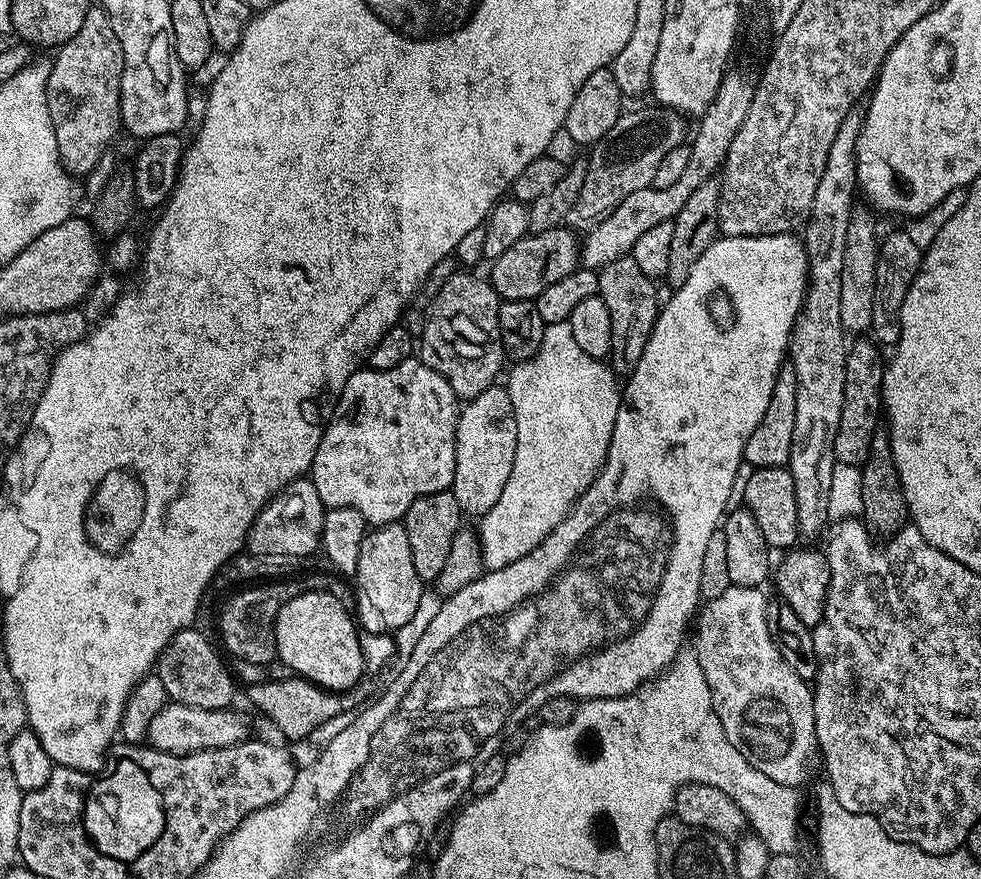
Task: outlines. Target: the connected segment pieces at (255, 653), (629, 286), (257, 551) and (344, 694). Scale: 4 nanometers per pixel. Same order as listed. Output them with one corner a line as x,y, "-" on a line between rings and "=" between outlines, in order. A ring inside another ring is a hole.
339,575
332,576
308,576
305,580
289,579
287,582
264,582
258,587
248,588
245,592
240,592
228,605
224,608
224,613
220,616
220,636
224,639
224,644
228,647
227,655
229,657
237,656
240,660
245,660
248,664
268,664
271,660
277,659
276,654
276,619
282,610
282,606
286,606
286,602
290,602
290,598
294,598
303,592
329,592
334,594
334,598
338,598
342,602
342,606
352,610
356,608
356,593
351,587
348,588
343,579
=
631,255
619,256
599,269
598,275
598,295
602,302
606,302
606,310
610,310
610,364
617,373
628,374
635,368
638,358
642,358
662,308
661,301
656,301
657,285
646,274
642,274
642,270
638,270
638,262
634,262
=
310,478
291,480
288,487
256,513
256,521
248,531
246,548
251,555
290,554
297,558
317,555
322,538
322,522
326,509
=
303,678
288,679
292,680
264,680
261,684
252,684
248,688
249,702
285,736
285,741
307,741
314,734
315,728
322,726
322,722
327,722
329,718
335,718
338,714
356,712
369,699
364,686
329,690

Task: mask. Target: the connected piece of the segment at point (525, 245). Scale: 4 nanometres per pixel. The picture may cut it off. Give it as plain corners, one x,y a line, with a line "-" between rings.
561,226
554,230
534,232
523,236
521,240
514,242
514,246
510,246
510,250
506,250
506,254
502,254
497,258
497,260
491,261
491,286
494,291
500,295
501,301
535,301
536,296
538,294
542,294
542,290
546,290
546,286
550,286
550,282
558,282
558,278
566,278
566,274
576,271
580,264
580,245
581,241
578,239
578,236
576,240
575,234
568,229
568,226

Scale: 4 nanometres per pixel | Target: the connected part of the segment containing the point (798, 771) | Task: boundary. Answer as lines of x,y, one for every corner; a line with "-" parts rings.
730,587
718,598
707,601
699,609
694,624
694,647
698,662
702,662
702,674
706,674
706,682
710,686
714,711
722,722
722,730
726,730
726,738
730,738
738,754
742,754
742,758
746,758
754,770
762,770
766,778
774,778
774,782
779,784
800,786
808,776
812,752
814,756
818,748
812,701
814,692
809,681
803,680
789,666
786,658
782,658
766,622
769,597
762,593
760,588

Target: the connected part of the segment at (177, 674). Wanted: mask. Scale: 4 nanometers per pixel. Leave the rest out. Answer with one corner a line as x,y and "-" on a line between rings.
189,626
179,632
168,645
160,651
154,665
154,674
166,686
169,701
186,706
198,706
202,710
227,708
233,702
236,688
232,676
224,665
225,657
216,653
216,648
196,629

